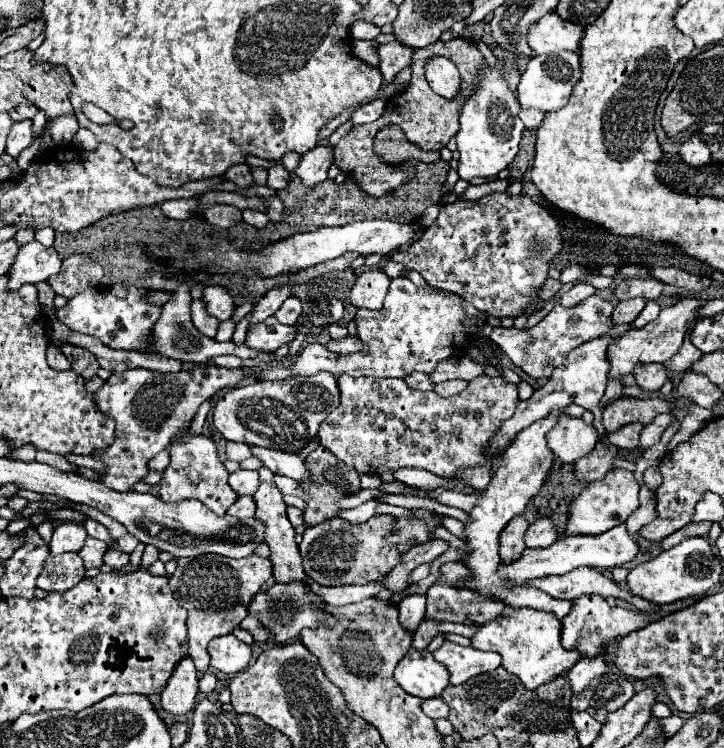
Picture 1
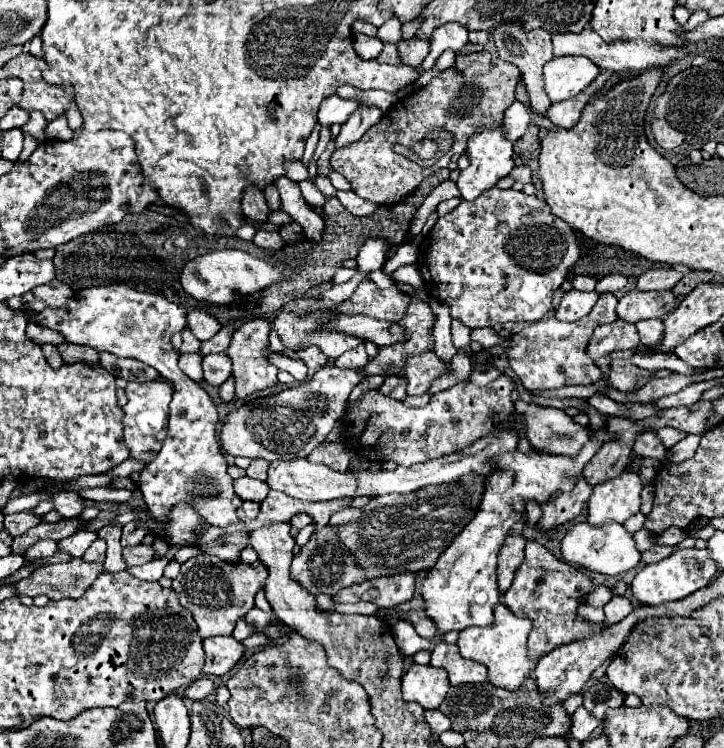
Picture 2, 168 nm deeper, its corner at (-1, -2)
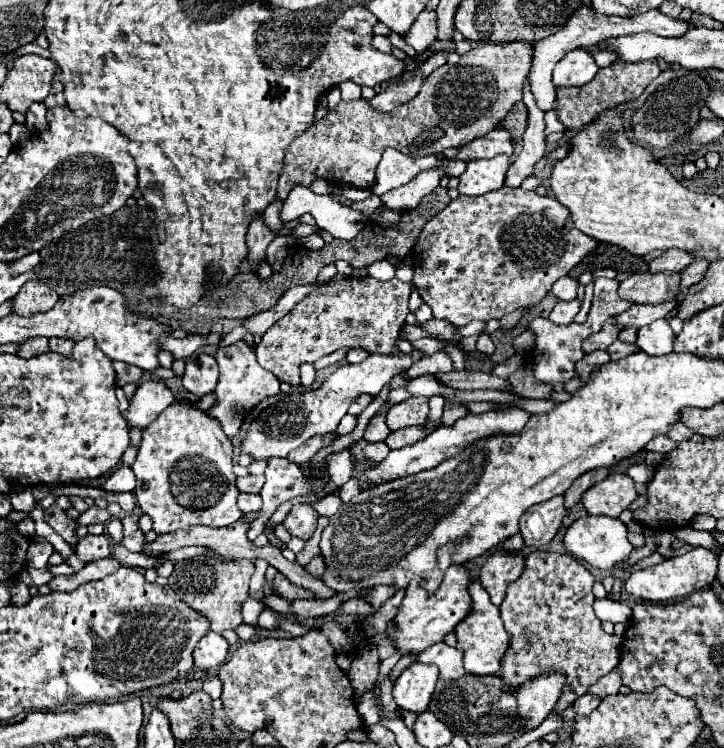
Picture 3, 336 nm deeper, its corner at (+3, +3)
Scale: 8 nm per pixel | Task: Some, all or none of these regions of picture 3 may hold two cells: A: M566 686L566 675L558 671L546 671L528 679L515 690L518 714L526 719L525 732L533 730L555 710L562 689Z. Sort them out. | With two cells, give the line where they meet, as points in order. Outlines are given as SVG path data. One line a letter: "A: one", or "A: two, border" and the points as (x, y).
A: one

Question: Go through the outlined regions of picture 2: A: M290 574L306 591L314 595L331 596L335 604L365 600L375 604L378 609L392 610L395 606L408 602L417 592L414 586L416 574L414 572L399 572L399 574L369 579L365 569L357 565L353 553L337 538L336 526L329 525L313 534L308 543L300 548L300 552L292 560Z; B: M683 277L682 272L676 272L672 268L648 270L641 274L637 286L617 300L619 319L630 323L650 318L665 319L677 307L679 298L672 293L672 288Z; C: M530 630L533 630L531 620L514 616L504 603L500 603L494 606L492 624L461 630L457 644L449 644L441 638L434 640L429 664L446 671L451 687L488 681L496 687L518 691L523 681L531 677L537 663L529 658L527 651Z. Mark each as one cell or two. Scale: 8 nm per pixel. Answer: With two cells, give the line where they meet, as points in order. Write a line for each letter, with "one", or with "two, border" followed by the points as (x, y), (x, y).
A: two, border (367, 577), (363, 581), (351, 583), (343, 587), (332, 596)
B: two, border (635, 288), (656, 291), (671, 290)
C: two, border (457, 644), (458, 651), (462, 656), (474, 659), (485, 667), (487, 680)

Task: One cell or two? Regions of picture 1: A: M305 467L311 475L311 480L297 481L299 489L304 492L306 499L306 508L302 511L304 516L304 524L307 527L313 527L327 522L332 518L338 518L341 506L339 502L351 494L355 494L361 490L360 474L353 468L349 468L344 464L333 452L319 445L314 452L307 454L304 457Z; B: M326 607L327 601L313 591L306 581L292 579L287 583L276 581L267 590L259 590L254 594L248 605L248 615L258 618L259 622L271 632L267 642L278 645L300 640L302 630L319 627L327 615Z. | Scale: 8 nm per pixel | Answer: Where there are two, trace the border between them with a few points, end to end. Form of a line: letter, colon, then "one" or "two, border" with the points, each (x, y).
A: one
B: one

